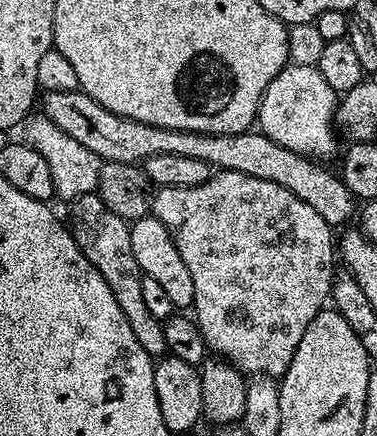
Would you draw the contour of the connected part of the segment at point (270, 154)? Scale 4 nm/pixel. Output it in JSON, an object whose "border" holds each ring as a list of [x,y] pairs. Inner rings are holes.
{"border":[[[82,90],[69,92],[46,92],[41,98],[41,114],[65,136],[73,136],[89,152],[93,152],[103,162],[134,162],[141,164],[149,156],[189,156],[192,160],[205,160],[216,171],[232,170],[245,172],[245,176],[257,176],[257,180],[273,180],[273,184],[281,184],[281,188],[289,188],[293,196],[305,200],[309,208],[313,208],[331,227],[344,225],[347,217],[357,210],[357,199],[345,188],[343,179],[334,169],[326,170],[314,158],[306,158],[304,154],[293,152],[265,136],[261,132],[246,134],[202,134],[188,130],[170,130],[157,128],[149,124],[141,124],[141,120],[129,120],[125,116],[117,116],[117,112],[109,112],[93,96],[84,94]]]}

